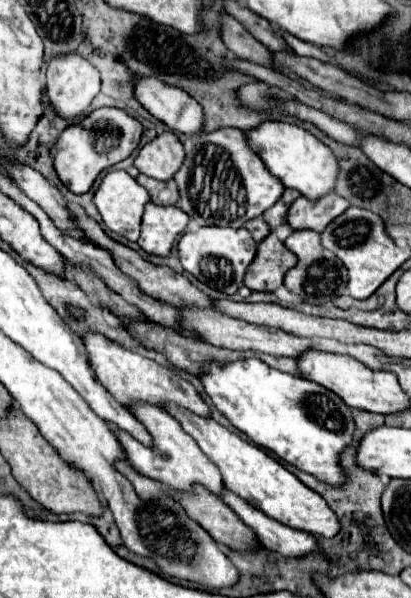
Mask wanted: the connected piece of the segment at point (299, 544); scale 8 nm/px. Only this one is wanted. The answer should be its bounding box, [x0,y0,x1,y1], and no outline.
[221,490,317,556]

